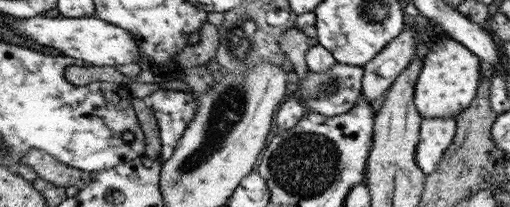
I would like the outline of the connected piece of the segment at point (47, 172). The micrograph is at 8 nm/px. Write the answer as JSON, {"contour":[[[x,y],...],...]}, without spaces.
{"contour":[[[37,149],[25,154],[20,164],[28,164],[36,171],[38,177],[65,188],[80,185],[85,174],[83,170],[72,168],[46,151]]]}

